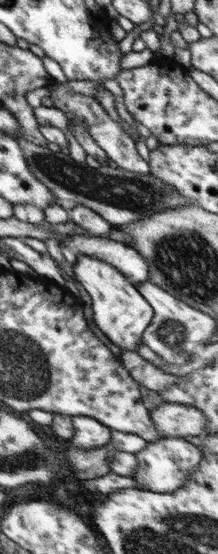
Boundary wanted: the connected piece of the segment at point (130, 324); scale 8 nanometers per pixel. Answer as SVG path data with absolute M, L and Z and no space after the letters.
M79 253L73 268L77 281L83 285L93 301L93 319L97 327L121 350L137 351L137 344L143 343L143 332L153 318L150 303L114 264L106 260Z

